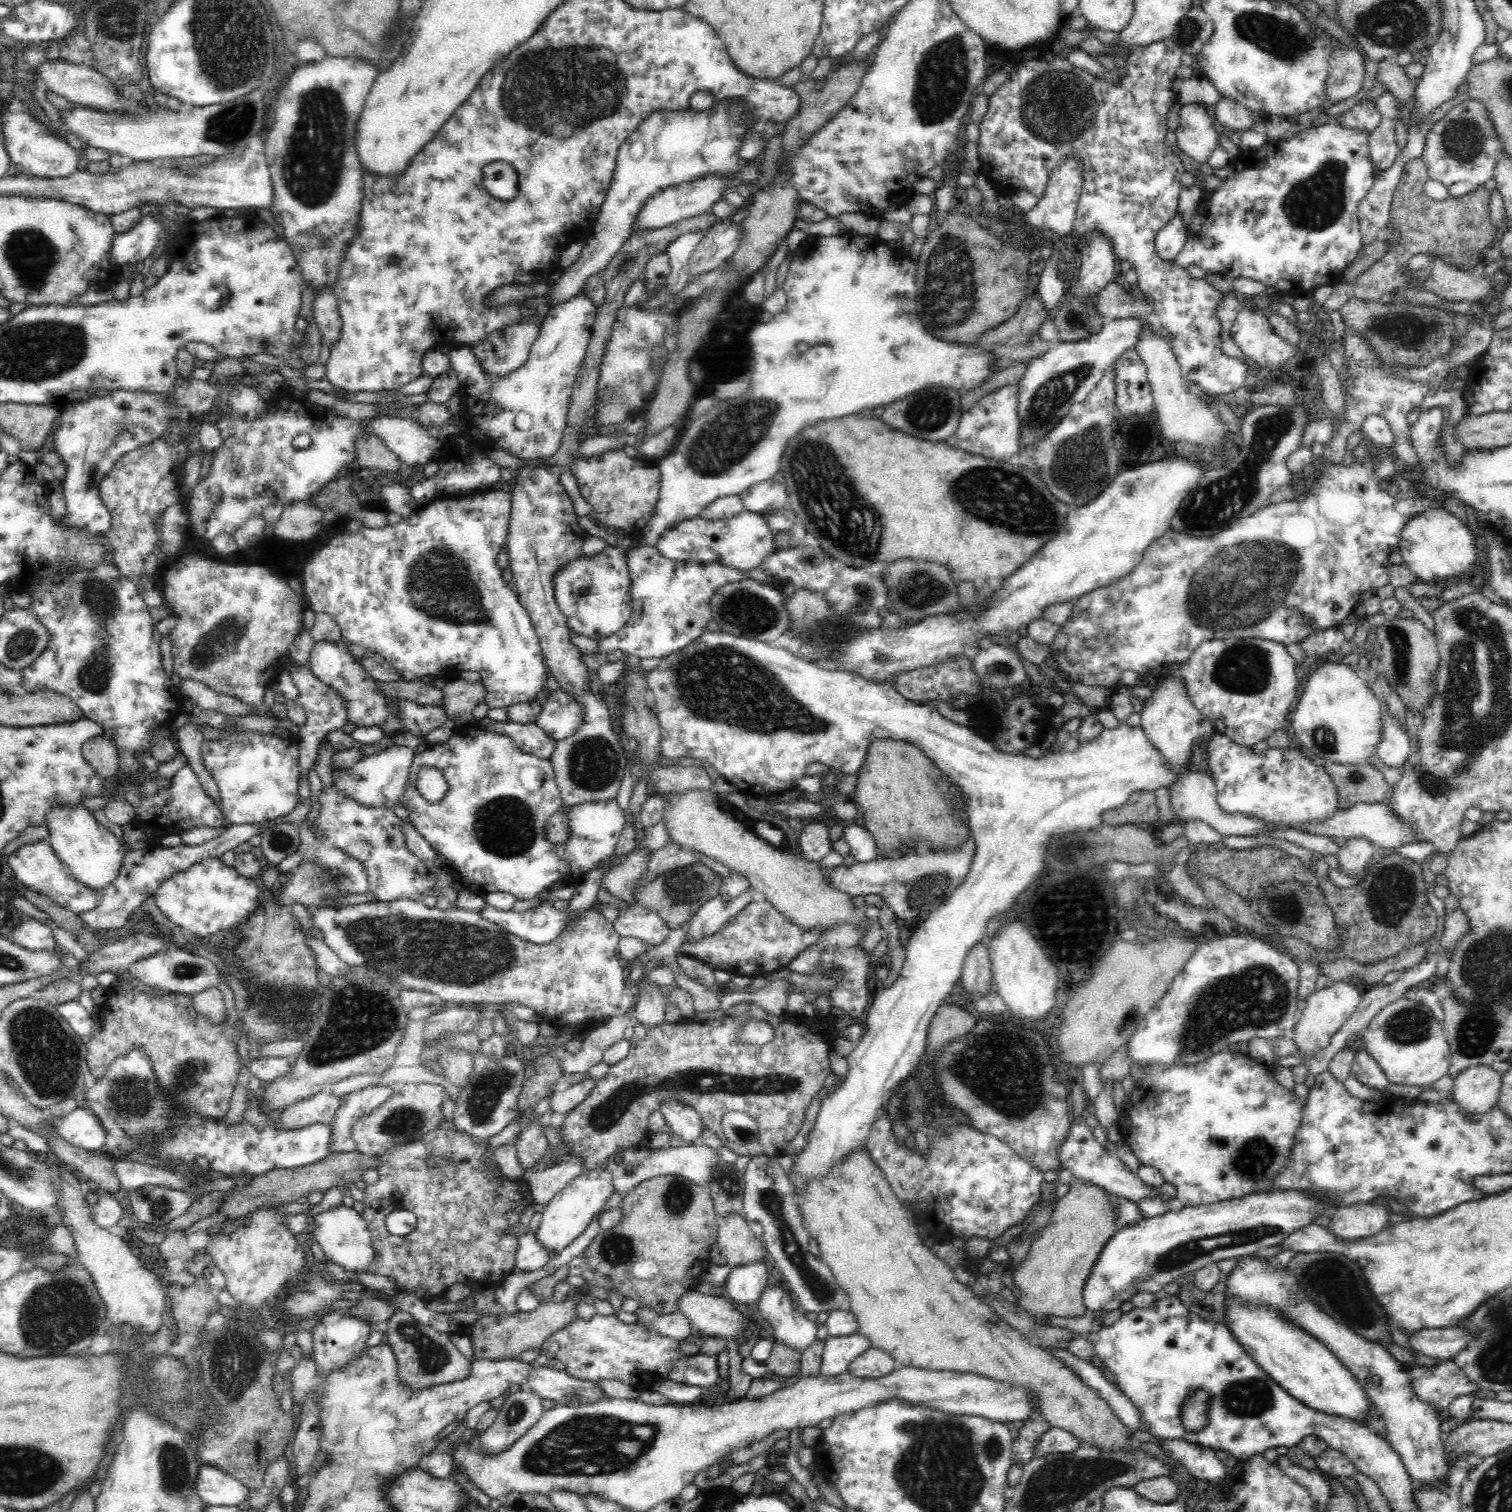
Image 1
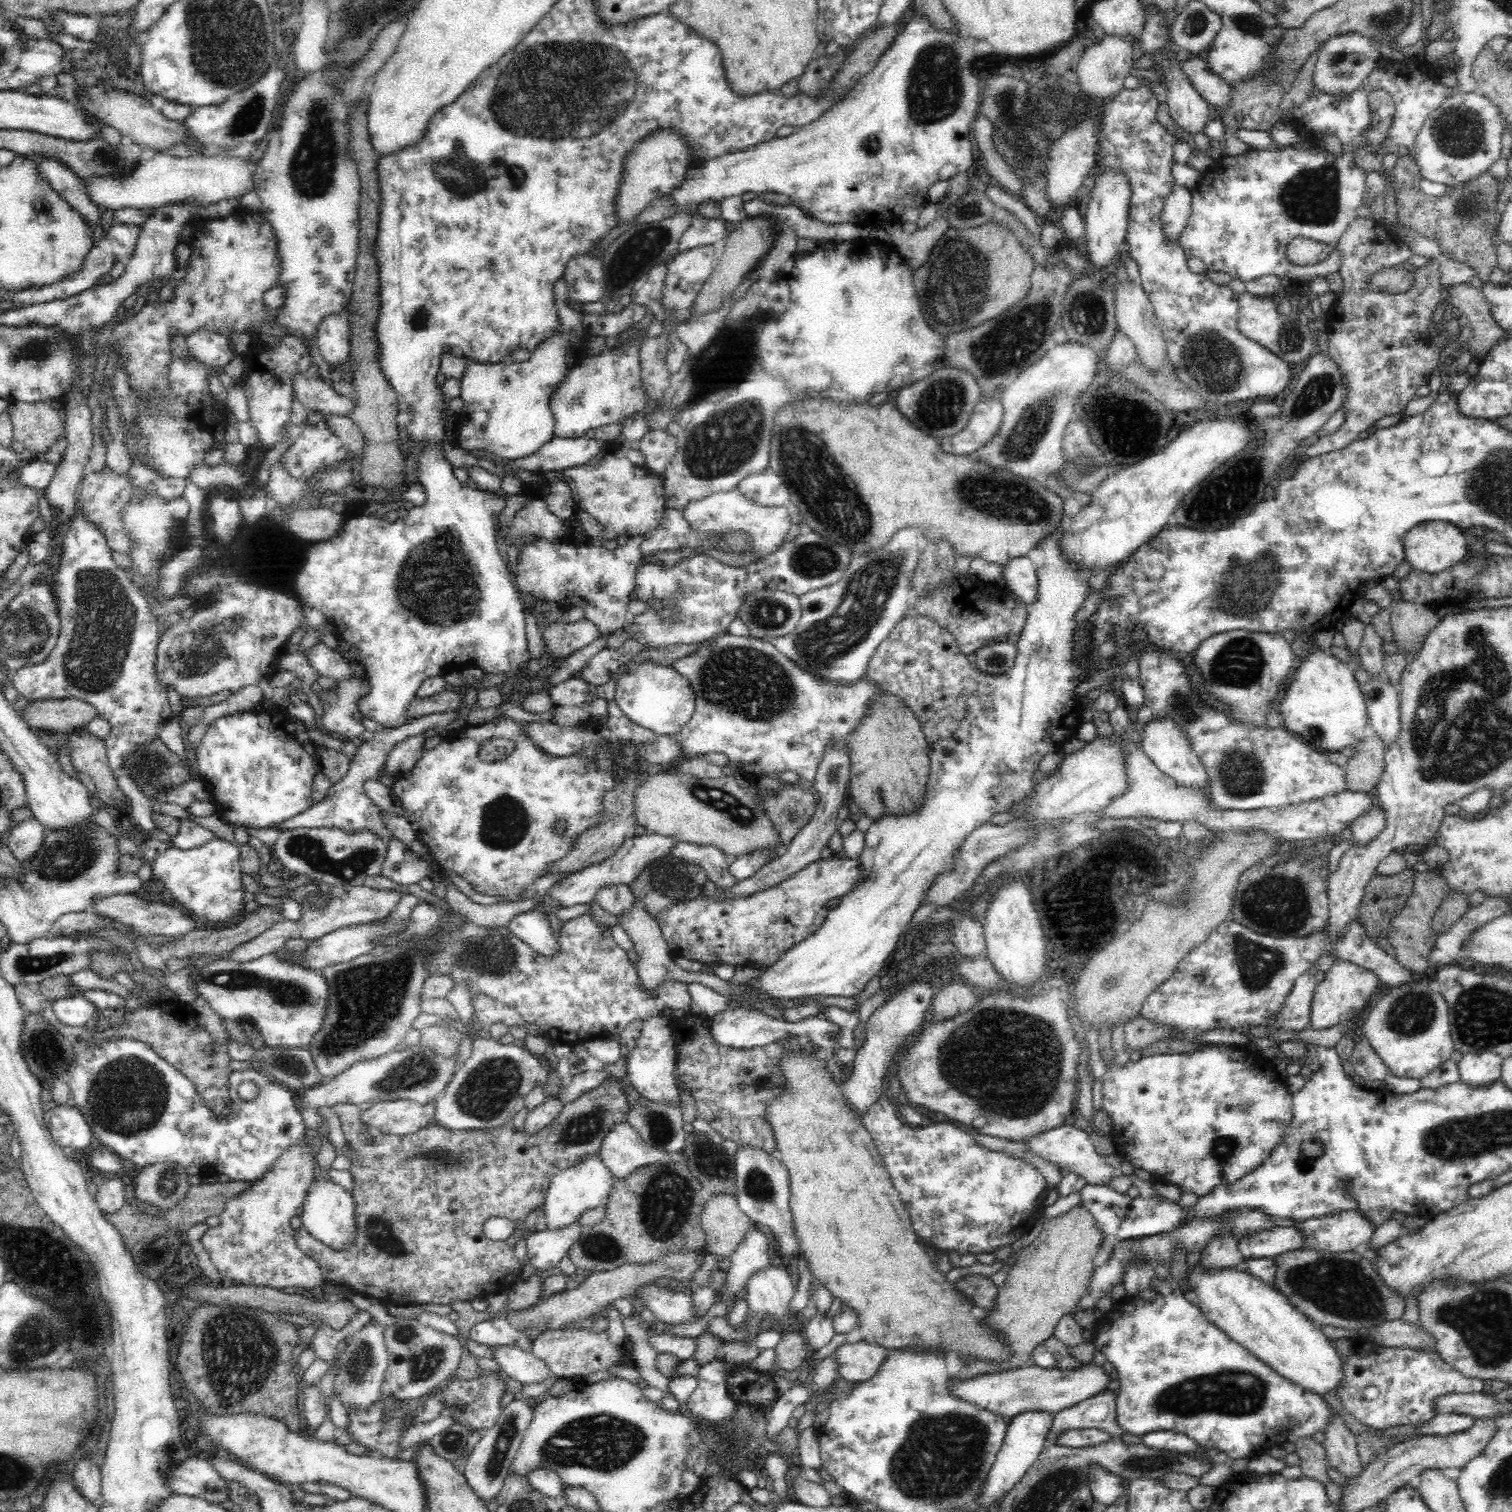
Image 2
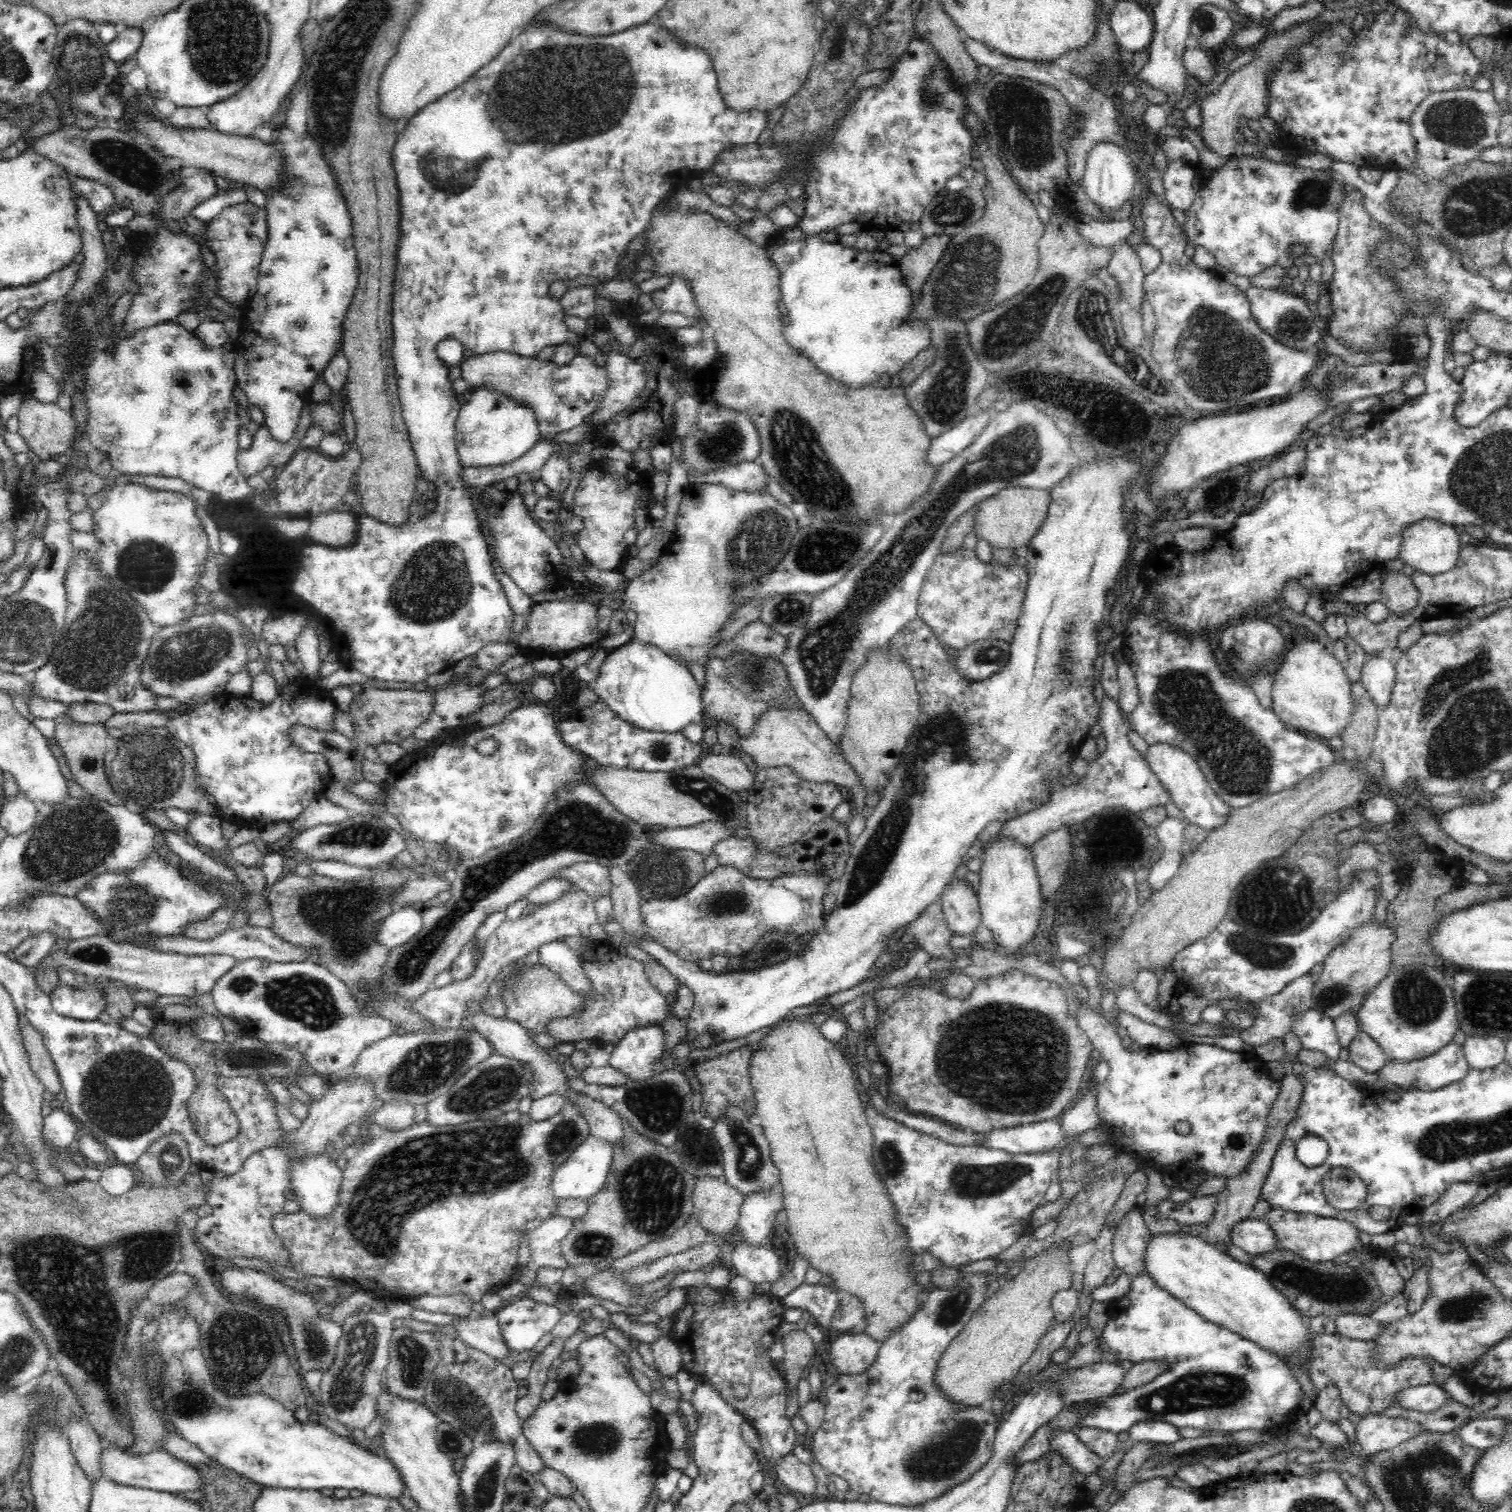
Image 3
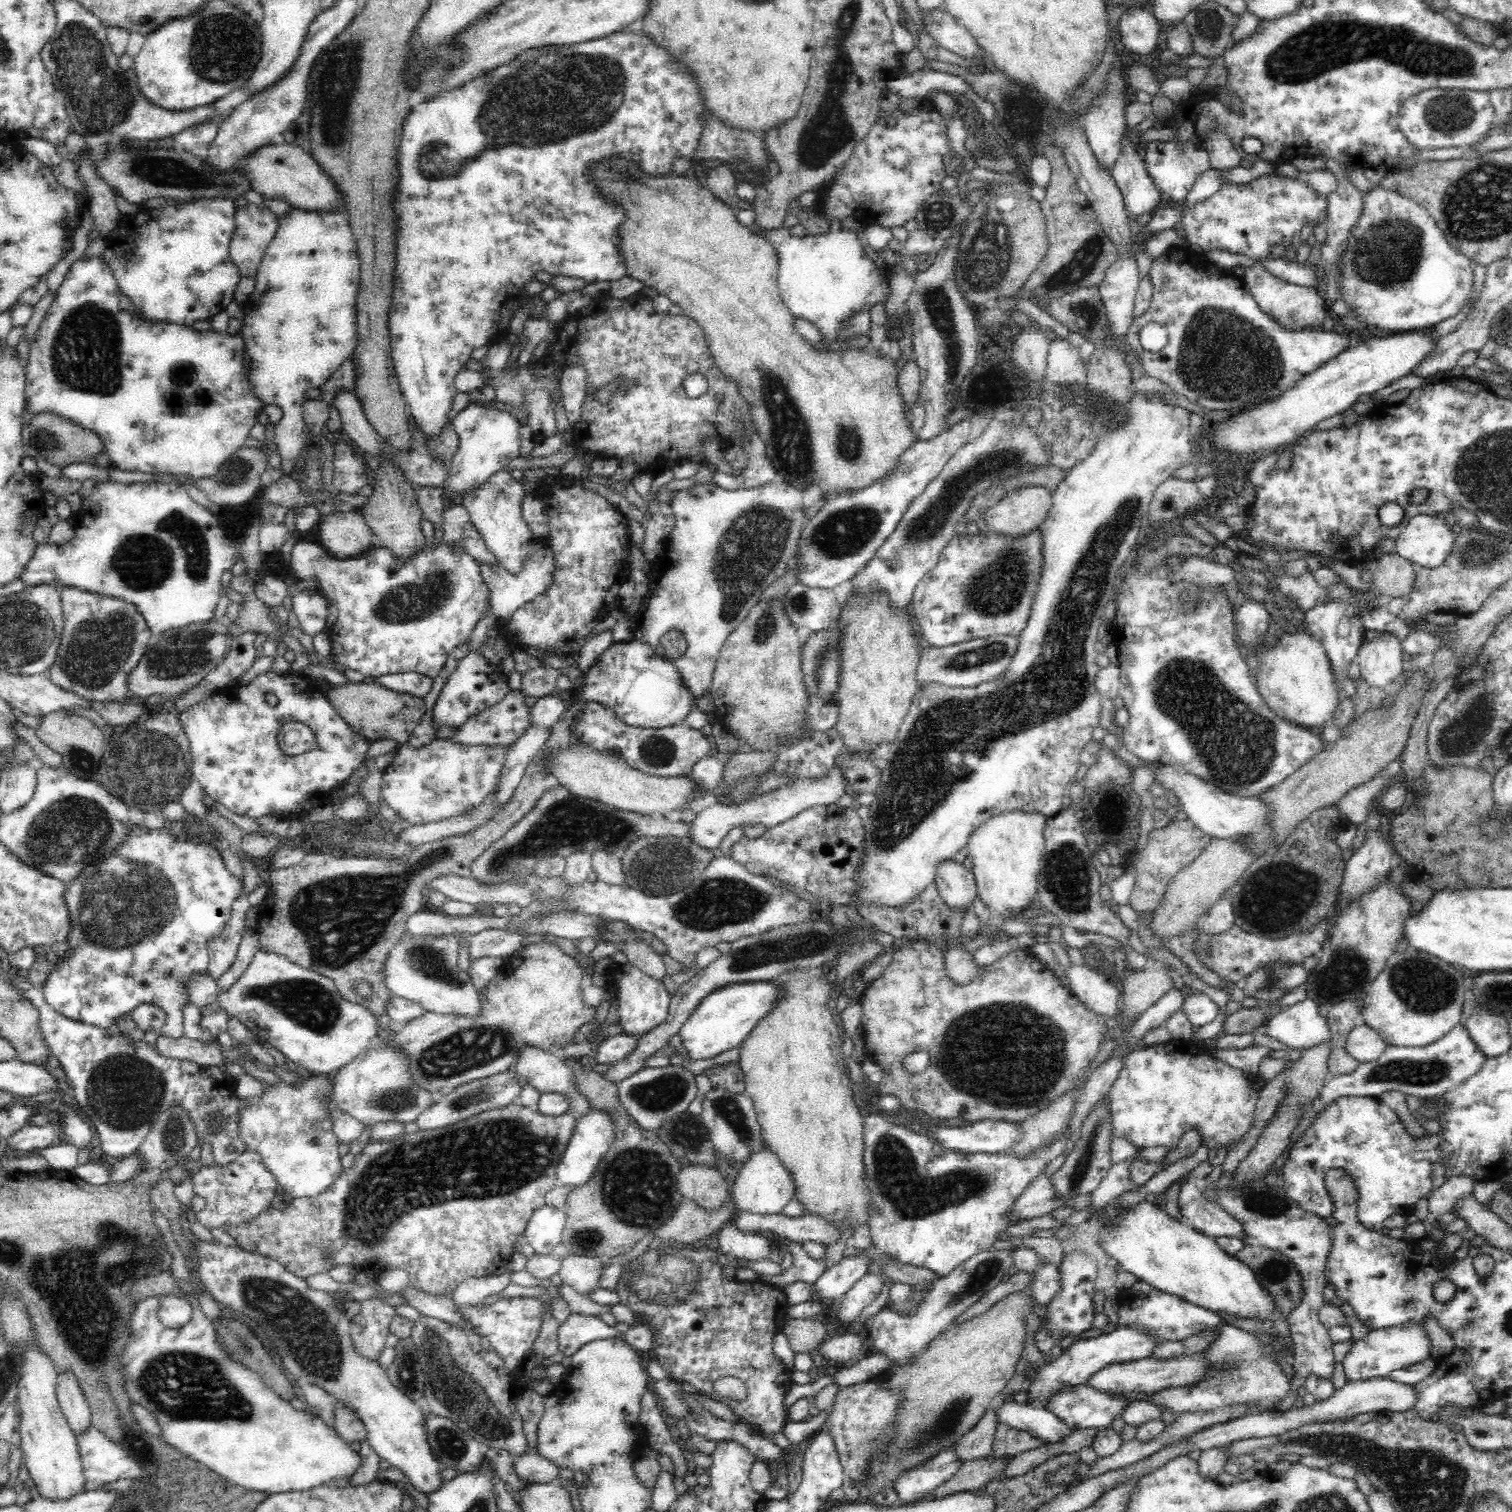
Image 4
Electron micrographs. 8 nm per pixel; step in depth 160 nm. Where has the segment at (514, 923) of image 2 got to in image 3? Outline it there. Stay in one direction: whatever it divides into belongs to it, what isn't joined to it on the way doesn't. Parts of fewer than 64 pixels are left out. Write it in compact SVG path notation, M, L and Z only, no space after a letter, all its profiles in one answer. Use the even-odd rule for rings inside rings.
M554 940L538 946L538 962L557 973L575 992L588 992L590 981L574 951L570 945Z

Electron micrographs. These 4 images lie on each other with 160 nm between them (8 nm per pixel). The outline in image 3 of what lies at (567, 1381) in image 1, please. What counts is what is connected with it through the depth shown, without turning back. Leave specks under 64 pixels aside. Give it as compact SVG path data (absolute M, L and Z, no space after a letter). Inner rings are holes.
M493 1314L454 1321L453 1325L467 1347L486 1353L489 1358L504 1364L510 1370L531 1358L530 1350L514 1352L508 1348L499 1331L499 1322Z

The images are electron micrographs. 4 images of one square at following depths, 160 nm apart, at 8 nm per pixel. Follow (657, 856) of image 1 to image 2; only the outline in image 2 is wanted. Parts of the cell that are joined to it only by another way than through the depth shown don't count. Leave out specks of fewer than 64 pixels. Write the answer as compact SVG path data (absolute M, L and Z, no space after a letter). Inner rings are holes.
M676 842L668 855L684 859L686 862L701 866L707 872L709 881L724 892L727 892L737 881L728 871L730 860L714 846Z

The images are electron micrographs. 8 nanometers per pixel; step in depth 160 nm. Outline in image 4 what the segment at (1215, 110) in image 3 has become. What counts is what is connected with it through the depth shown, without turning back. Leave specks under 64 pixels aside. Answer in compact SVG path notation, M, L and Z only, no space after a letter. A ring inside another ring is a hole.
M1214 131L1205 141L1203 150L1208 152L1210 167L1214 171L1226 172L1244 163L1236 153L1230 137L1222 131Z

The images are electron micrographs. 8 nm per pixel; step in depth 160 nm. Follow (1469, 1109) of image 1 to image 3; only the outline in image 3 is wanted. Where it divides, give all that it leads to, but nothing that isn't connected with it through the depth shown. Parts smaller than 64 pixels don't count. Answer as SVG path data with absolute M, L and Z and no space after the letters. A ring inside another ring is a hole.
M1475 1034L1467 1037L1462 1046L1469 1069L1493 1069L1505 1058L1505 1044L1498 1035Z

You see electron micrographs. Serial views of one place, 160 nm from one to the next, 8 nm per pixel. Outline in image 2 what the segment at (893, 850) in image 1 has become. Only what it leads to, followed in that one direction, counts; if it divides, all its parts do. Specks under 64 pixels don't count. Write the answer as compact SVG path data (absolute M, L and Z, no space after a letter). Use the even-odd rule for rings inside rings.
M879 690L867 702L867 712L847 744L851 760L848 798L854 809L862 809L863 816L874 822L883 814L906 815L919 808L931 762L921 723L901 697Z

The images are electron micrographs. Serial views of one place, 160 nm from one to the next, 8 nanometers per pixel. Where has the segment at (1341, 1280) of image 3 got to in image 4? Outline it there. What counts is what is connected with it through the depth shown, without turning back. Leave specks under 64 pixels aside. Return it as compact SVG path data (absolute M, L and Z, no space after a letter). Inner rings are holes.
M1249 1242L1235 1257L1252 1268L1262 1288L1273 1296L1281 1315L1287 1315L1302 1302L1305 1295L1302 1275L1291 1258Z

